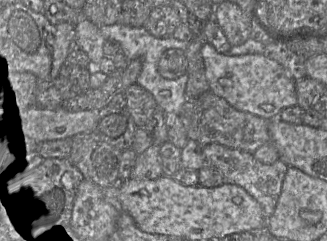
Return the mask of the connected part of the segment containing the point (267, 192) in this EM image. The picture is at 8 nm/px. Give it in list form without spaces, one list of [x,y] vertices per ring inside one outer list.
[[[218,143],[203,146],[205,165],[221,171],[224,183],[234,184],[247,191],[261,206],[266,221],[275,210],[288,166],[280,159],[272,164],[258,161],[253,153],[226,147]]]

